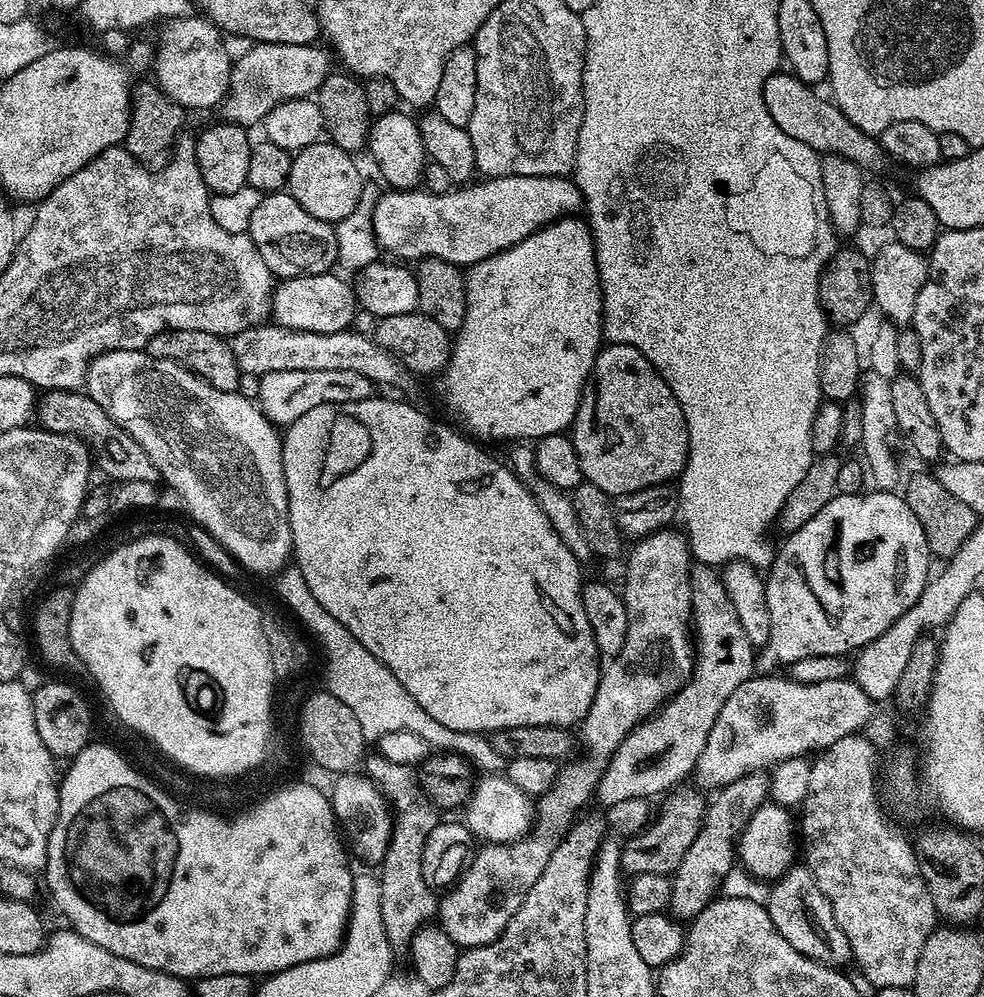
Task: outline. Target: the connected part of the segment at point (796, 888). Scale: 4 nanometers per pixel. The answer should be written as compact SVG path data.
M793 866L771 885L766 907L778 934L782 934L782 938L786 938L794 950L806 954L808 960L817 960L834 969L852 960L850 942L846 942L846 934L842 934L834 918L832 904L826 894L822 894L814 874L806 866Z

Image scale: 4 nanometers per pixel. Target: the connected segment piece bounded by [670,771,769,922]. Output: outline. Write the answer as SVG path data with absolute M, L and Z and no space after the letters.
M763 771L746 774L737 781L730 782L715 793L713 800L707 801L704 821L698 830L698 838L686 850L686 858L676 867L672 881L672 902L670 912L681 922L691 922L701 910L717 895L724 879L734 871L738 860L738 841L746 822L769 799L769 777Z

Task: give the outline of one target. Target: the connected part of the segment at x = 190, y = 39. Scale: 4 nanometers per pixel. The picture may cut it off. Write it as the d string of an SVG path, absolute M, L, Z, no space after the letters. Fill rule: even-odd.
M200 14L174 16L165 24L168 25L160 32L160 45L154 48L155 83L185 110L219 105L228 95L234 63L233 57L228 57L228 48L224 45L225 33Z

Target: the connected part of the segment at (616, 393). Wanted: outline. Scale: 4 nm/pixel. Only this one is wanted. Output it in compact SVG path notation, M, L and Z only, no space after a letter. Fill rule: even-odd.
M605 343L601 347L572 420L570 437L583 479L598 486L609 498L633 496L638 490L675 481L688 461L688 427L678 398L674 398L656 367L634 346L625 344Z

